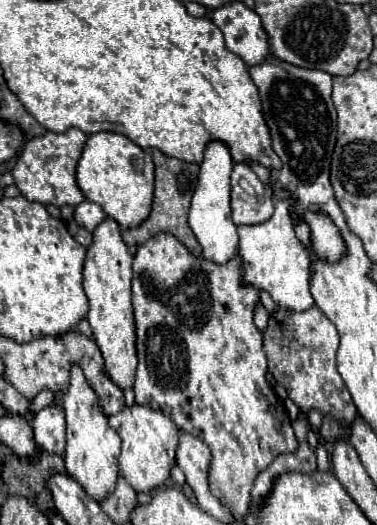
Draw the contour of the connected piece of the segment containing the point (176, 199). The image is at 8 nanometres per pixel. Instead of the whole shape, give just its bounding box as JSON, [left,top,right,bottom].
[123,148,201,256]

